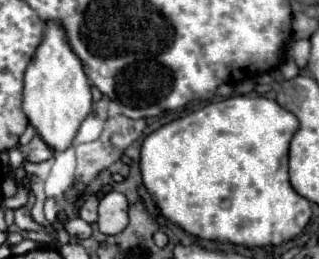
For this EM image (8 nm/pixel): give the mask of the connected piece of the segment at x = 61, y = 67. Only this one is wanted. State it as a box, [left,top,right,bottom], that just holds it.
[23,21,91,151]

